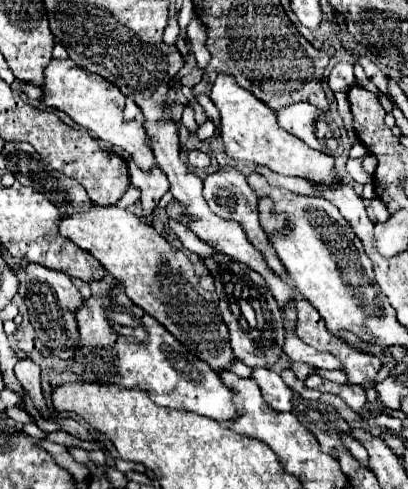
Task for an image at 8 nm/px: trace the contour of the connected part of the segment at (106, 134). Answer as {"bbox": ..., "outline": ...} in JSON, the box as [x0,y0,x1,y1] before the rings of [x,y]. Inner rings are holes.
{"bbox":[40,59,156,169],"outline":[[[52,59],[50,65],[44,69],[40,101],[48,107],[60,109],[66,115],[70,115],[80,127],[84,127],[86,131],[92,131],[94,137],[126,149],[140,169],[150,169],[156,163],[152,151],[146,147],[144,127],[140,123],[126,123],[122,119],[122,107],[124,107],[126,97],[120,93],[120,89],[116,85],[110,85],[104,77],[84,71],[78,65],[70,67],[70,59],[66,59],[66,61]]]}

